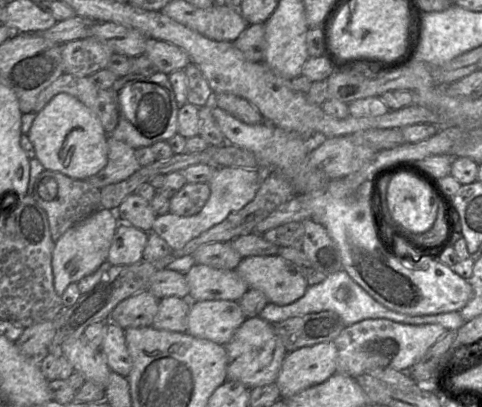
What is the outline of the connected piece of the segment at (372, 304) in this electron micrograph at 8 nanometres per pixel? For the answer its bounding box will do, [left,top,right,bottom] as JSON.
[259,269,464,331]

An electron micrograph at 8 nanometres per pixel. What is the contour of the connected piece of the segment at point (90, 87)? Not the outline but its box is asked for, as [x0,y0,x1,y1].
[33,74,119,135]

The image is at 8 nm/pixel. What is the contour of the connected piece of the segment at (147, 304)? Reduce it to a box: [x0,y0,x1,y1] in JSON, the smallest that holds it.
[109,290,159,329]

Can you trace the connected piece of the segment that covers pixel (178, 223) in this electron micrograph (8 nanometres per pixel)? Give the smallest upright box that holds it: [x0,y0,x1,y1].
[152,167,264,251]

